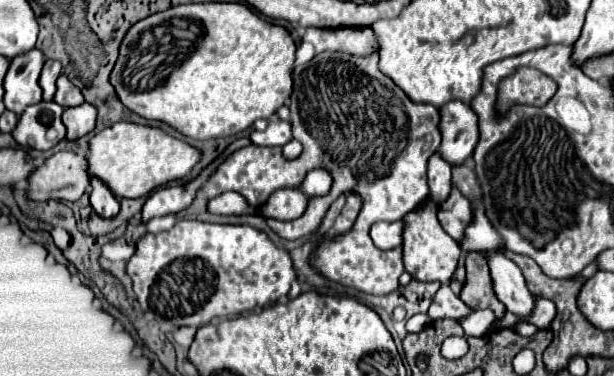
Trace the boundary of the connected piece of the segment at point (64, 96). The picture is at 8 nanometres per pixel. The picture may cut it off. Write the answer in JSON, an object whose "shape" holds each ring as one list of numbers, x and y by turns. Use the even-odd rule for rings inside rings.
{"shape":[[61,75,57,79,57,93,55,93,55,103,59,103,61,107,77,107,81,103,85,103,85,97,81,93,79,87,75,87,67,75]]}

